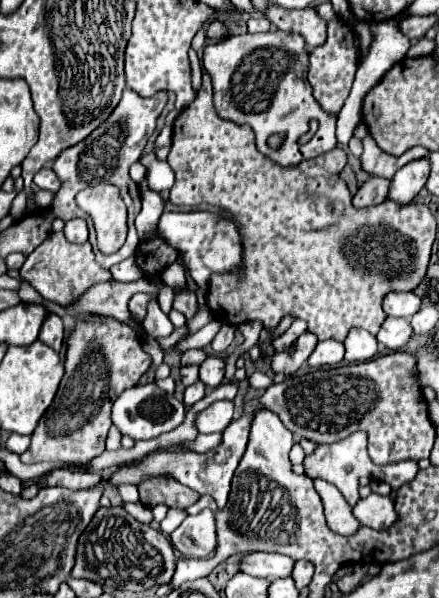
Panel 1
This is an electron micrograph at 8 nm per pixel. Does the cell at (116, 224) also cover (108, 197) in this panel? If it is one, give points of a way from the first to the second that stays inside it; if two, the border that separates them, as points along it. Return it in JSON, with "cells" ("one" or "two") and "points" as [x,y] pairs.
{"cells":"one","points":[[112,210]]}

